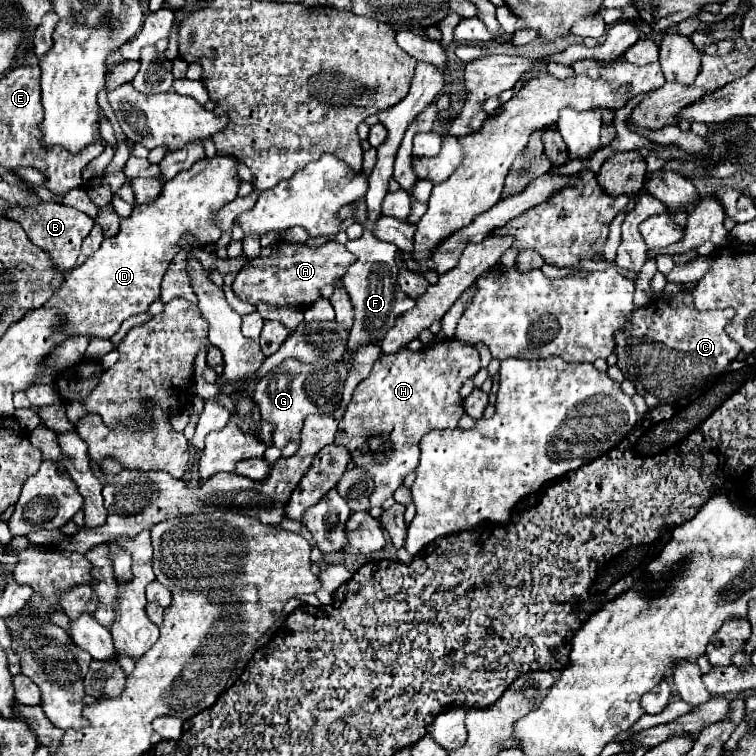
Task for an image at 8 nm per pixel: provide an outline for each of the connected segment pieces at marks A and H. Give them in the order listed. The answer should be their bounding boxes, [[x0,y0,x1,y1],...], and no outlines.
[[233,240,355,308],[333,338,479,506]]

